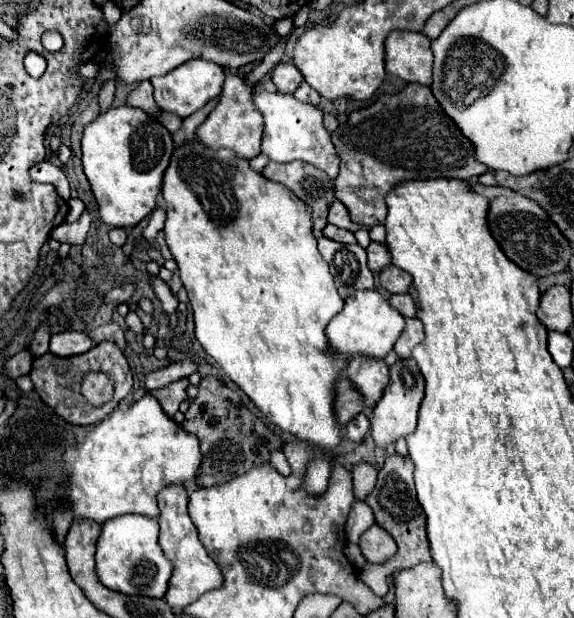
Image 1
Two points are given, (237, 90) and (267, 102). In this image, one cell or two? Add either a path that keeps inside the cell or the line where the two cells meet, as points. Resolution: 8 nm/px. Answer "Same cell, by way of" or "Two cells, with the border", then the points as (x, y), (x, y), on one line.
Two cells, with the border (254, 92), (252, 97), (253, 104), (256, 106), (256, 109), (258, 109), (258, 111), (262, 114), (262, 117), (264, 118), (261, 154)

